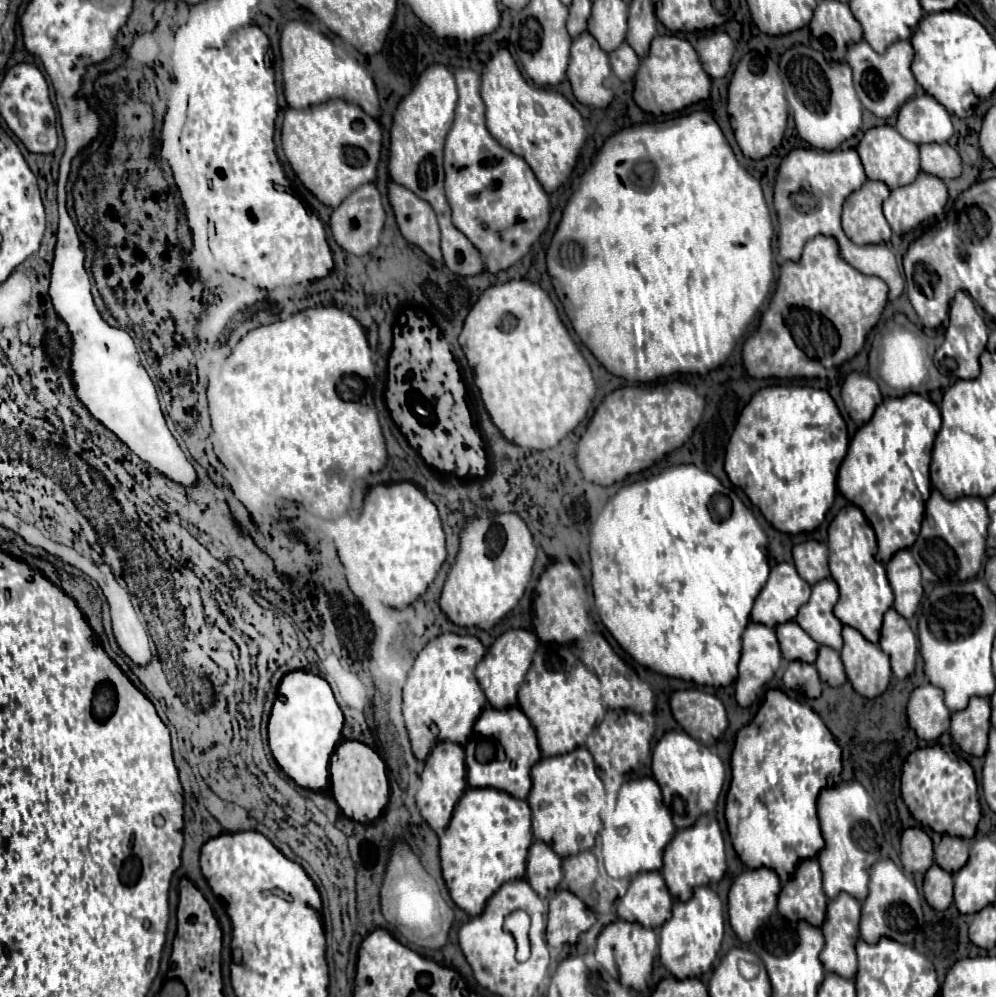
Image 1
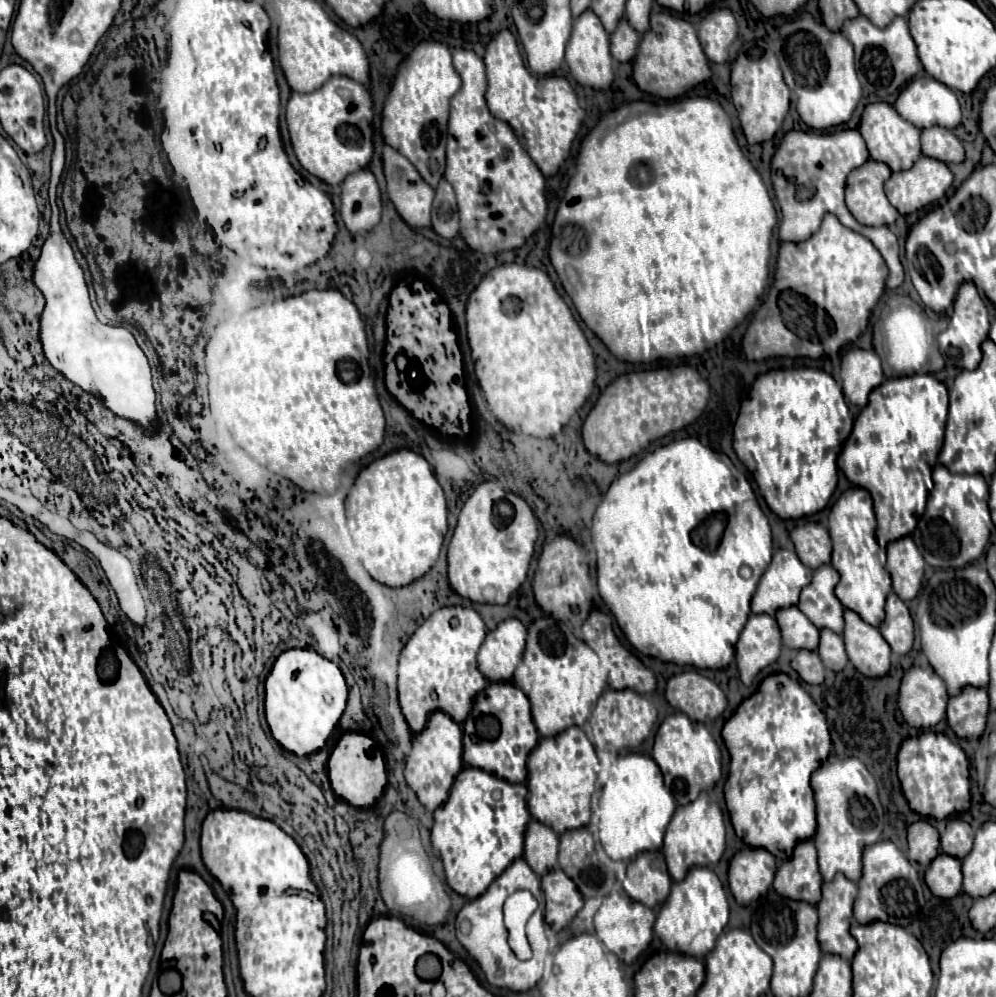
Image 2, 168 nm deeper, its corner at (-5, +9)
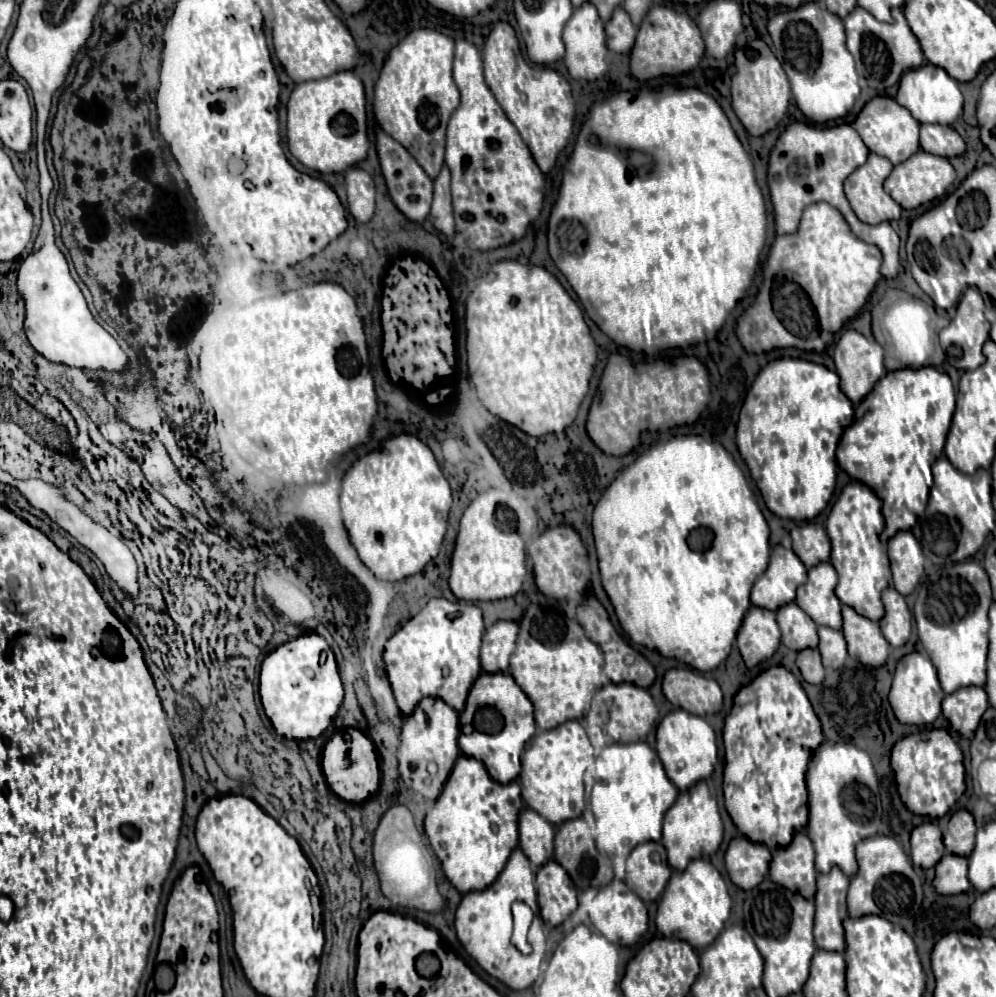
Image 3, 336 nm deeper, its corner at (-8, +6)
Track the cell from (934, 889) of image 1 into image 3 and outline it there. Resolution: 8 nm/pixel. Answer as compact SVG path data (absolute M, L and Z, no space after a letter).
M944 854L944 858L936 864L936 878L934 878L932 886L938 894L944 894L944 896L962 894L970 888L966 872L968 872L966 858L960 858L954 854Z

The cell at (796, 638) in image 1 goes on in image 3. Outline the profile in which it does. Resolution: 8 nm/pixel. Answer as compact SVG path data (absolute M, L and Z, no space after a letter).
M794 602L782 606L776 612L778 626L782 630L782 644L790 650L804 650L818 646L818 628L814 620L804 614Z

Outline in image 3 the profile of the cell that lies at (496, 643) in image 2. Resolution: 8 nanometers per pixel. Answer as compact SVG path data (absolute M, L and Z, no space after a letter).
M496 622L490 626L482 638L480 664L484 672L506 672L510 668L510 654L516 648L518 624L516 622Z

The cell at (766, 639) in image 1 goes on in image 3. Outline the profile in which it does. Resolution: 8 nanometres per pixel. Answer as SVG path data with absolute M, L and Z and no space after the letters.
M750 606L738 630L736 644L748 670L774 656L780 646L776 614L770 610L760 610L758 606Z

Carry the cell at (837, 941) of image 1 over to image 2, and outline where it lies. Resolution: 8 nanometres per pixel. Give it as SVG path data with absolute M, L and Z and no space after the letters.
M835 875L833 881L823 883L823 897L817 903L817 913L819 913L817 941L819 941L823 953L833 953L843 959L853 959L853 955L857 953L857 941L849 933L855 897L857 897L857 885L849 879L845 879L845 875Z

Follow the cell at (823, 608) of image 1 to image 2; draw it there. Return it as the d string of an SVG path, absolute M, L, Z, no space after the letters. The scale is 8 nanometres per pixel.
M821 565L813 571L813 579L809 587L801 589L801 597L797 607L809 615L809 621L817 629L831 629L835 633L843 633L843 605L835 597L835 585L839 583L839 575L831 565Z

